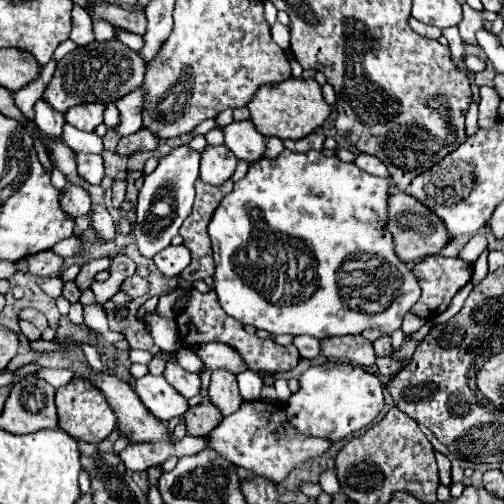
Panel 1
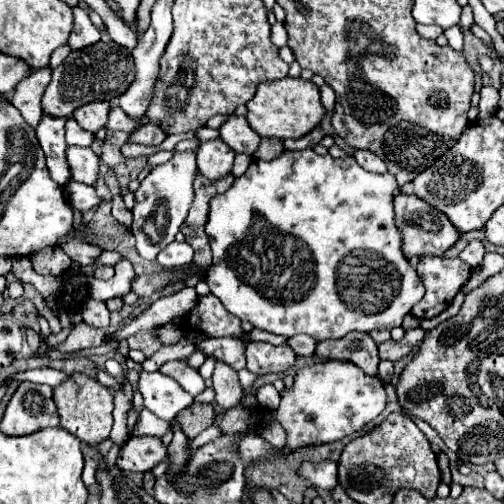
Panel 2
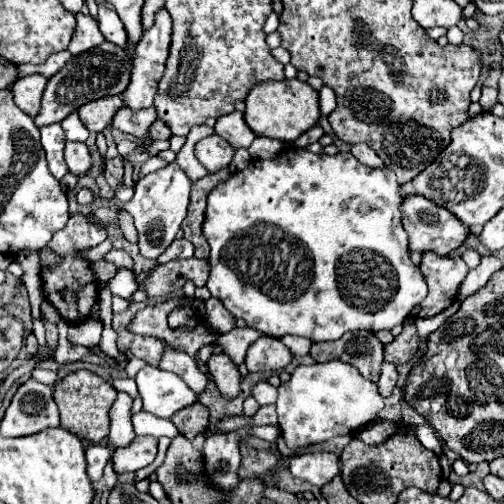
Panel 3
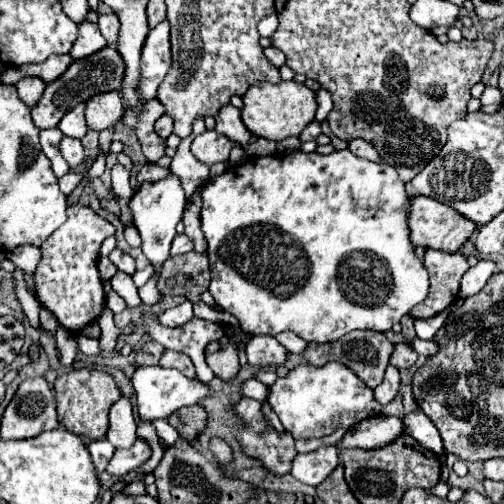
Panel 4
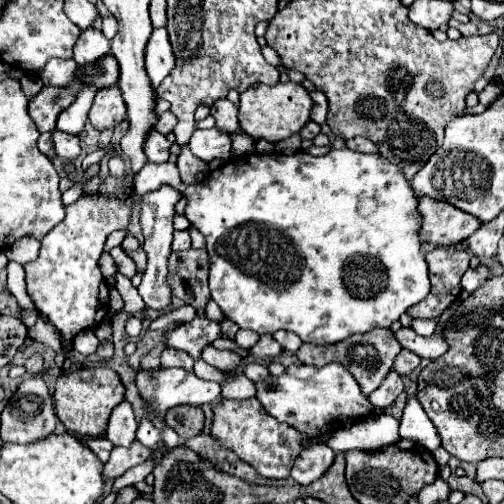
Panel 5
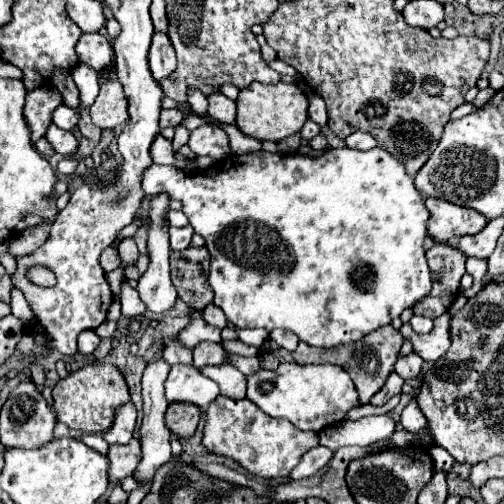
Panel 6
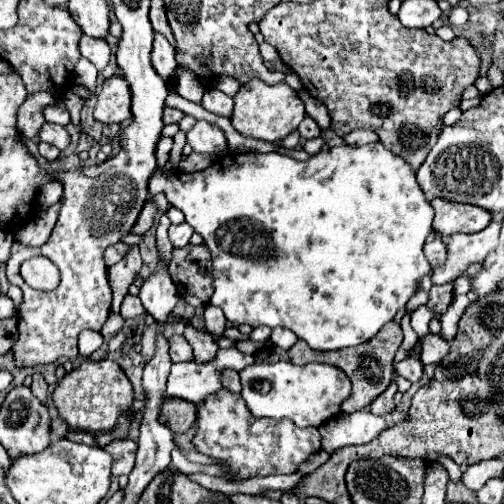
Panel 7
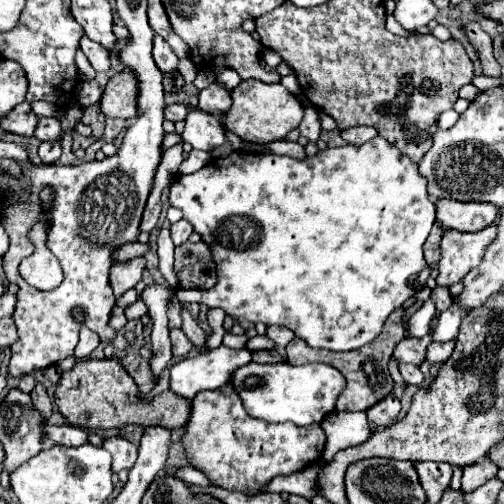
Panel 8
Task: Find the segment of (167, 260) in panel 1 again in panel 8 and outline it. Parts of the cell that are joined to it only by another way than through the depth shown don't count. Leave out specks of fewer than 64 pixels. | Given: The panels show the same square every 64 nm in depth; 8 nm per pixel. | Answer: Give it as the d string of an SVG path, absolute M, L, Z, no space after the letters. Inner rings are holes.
M182 218L180 222L172 224L172 242L174 242L176 246L178 246L178 244L184 244L192 232L194 232L192 226Z

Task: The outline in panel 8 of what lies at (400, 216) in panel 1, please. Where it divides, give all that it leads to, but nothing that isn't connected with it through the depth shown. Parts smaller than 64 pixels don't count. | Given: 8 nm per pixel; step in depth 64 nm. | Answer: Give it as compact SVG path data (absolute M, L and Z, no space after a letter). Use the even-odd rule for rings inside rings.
M438 200L436 202L436 222L444 230L458 232L478 232L490 226L498 216L494 204L474 204L458 200Z

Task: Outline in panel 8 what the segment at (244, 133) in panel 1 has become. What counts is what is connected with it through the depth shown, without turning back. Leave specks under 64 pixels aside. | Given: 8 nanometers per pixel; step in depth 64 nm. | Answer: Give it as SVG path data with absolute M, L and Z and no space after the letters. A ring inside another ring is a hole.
M212 84L204 90L200 90L200 102L198 108L210 114L226 114L232 106L232 98L230 92L226 92L224 88L220 88L218 84Z

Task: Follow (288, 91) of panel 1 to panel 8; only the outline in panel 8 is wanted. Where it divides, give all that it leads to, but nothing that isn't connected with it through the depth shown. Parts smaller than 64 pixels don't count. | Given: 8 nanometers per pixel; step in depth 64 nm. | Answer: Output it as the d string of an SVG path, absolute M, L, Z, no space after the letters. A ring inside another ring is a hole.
M244 80L236 90L232 90L232 108L226 114L226 128L248 142L274 142L284 140L286 134L302 122L304 106L300 100L288 92L282 84L264 84L260 80Z

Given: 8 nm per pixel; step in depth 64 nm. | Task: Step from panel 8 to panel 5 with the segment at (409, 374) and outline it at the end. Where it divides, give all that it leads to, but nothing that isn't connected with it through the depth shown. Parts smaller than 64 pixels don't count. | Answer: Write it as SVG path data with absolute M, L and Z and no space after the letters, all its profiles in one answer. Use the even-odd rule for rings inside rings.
M402 348L400 354L398 354L396 360L394 360L394 370L396 370L400 376L406 376L406 374L410 374L418 364L420 364L420 356L414 354L414 352L410 352L410 350L406 350L406 348Z

